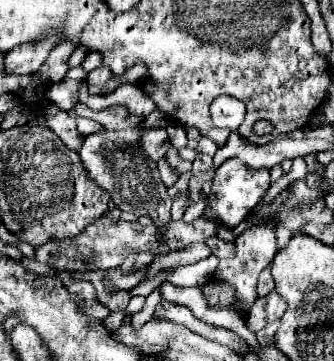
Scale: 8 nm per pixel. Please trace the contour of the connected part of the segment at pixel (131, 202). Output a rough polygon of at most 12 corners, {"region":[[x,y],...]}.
{"region":[[137,129],[83,137],[91,181],[121,211],[165,229],[173,199]]}

